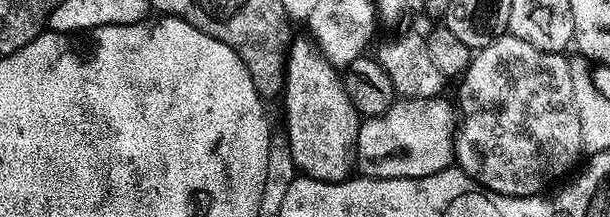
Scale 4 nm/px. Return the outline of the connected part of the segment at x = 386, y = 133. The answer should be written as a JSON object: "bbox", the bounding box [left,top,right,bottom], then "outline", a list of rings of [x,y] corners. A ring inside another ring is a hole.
{"bbox":[358,96,456,180],"outline":[[[433,96],[427,100],[395,99],[391,108],[379,116],[365,117],[358,126],[358,163],[361,175],[376,180],[384,178],[420,178],[431,176],[440,170],[451,167],[456,139],[456,108],[446,98]]]}

